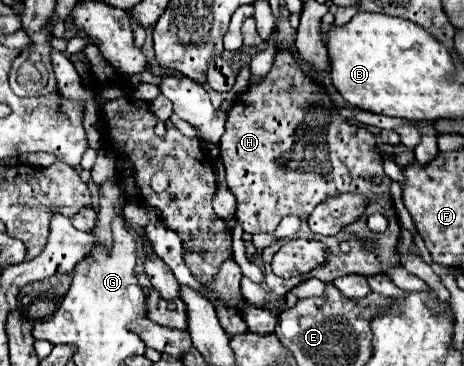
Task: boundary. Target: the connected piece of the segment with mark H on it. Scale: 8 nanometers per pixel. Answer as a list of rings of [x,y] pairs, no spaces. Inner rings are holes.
[[[278,52],[266,80],[262,80],[260,84],[250,84],[250,88],[246,92],[236,96],[234,106],[230,108],[228,118],[226,118],[226,132],[220,140],[220,160],[226,166],[226,182],[228,182],[228,188],[232,190],[232,194],[236,196],[236,202],[238,202],[236,216],[238,216],[240,226],[242,226],[244,232],[248,232],[248,234],[258,234],[258,232],[274,234],[274,230],[278,228],[282,216],[296,214],[302,220],[302,228],[292,238],[322,240],[330,248],[328,264],[324,264],[322,268],[310,272],[308,276],[296,276],[296,278],[290,278],[290,280],[282,280],[282,278],[274,276],[274,272],[270,272],[270,262],[268,260],[272,260],[274,252],[278,252],[278,248],[284,242],[288,242],[290,238],[276,240],[272,246],[268,246],[264,250],[264,274],[266,274],[266,286],[274,296],[284,298],[294,286],[298,286],[300,282],[304,282],[308,278],[318,278],[322,282],[334,282],[338,276],[344,276],[344,274],[376,276],[376,274],[384,274],[390,266],[400,266],[400,256],[398,256],[398,250],[396,250],[396,244],[400,240],[400,220],[396,216],[392,196],[390,196],[392,180],[382,170],[382,156],[376,150],[376,138],[372,134],[368,134],[364,128],[352,126],[344,118],[340,118],[340,114],[332,106],[330,96],[326,94],[324,86],[320,86],[314,80],[304,76],[304,72],[300,70],[294,54]],[[372,174],[378,174],[382,178],[380,186],[374,186],[370,182]],[[340,192],[362,192],[368,198],[366,214],[358,220],[358,236],[364,236],[372,244],[380,244],[378,252],[368,252],[368,248],[362,242],[358,242],[358,238],[354,238],[354,234],[338,234],[338,236],[326,238],[326,236],[314,236],[314,232],[308,228],[306,220],[308,220],[310,212],[324,198],[338,196]],[[370,214],[382,214],[388,220],[388,228],[380,236],[374,236],[374,232],[366,226],[366,218]],[[342,242],[348,242],[352,246],[352,248],[346,250],[346,254],[340,250]]]

